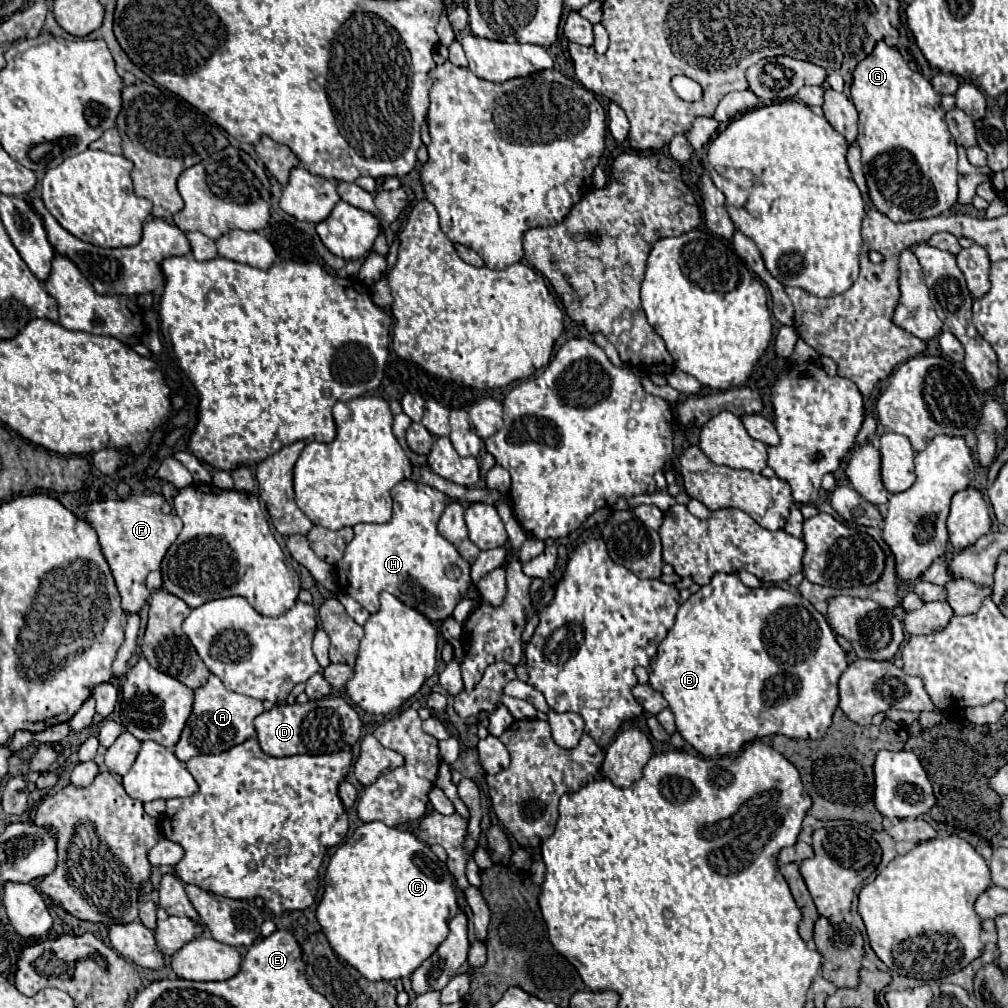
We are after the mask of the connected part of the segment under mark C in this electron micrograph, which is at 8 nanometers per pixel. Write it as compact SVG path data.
M371 821L337 847L325 875L325 893L317 907L317 921L331 949L369 981L407 979L429 959L449 935L449 919L457 913L455 881L447 865L413 833Z

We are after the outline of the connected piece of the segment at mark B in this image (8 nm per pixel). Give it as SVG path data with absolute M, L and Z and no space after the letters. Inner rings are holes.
M715 573L711 577L709 585L703 585L697 593L693 593L677 611L675 625L667 633L667 637L661 641L657 655L651 659L649 665L649 685L659 691L667 703L669 709L675 715L677 731L681 737L701 755L705 757L721 757L721 755L733 755L737 753L745 743L767 737L767 735L785 735L789 739L821 739L825 737L827 729L831 727L831 717L839 705L839 693L837 693L837 681L841 673L847 667L847 655L837 643L831 627L827 625L825 615L821 615L815 607L811 607L801 595L795 595L791 591L785 591L781 587L757 587L749 589L745 587L737 575L729 573Z

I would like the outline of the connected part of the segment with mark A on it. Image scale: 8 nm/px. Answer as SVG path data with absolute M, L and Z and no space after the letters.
M215 675L209 677L207 685L199 687L195 691L195 703L193 703L193 713L183 729L183 735L179 743L175 745L175 755L179 761L187 763L195 755L217 755L223 753L255 735L253 719L263 713L263 703L259 699L239 695L235 691L225 689L221 679Z

